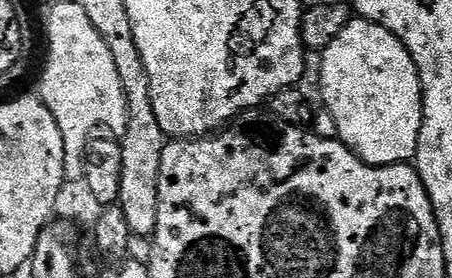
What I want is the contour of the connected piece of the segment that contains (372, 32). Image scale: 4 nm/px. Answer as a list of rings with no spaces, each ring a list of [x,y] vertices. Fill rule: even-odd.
[[[361,17],[351,18],[350,24],[320,52],[322,59],[321,106],[336,121],[338,138],[363,163],[383,167],[393,163],[410,163],[418,153],[418,138],[422,128],[422,82],[416,65],[405,47],[391,31]]]

